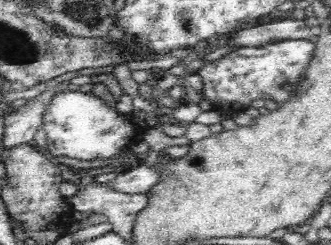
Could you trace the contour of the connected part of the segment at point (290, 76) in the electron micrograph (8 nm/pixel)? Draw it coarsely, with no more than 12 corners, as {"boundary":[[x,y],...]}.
{"boundary":[[315,43],[241,47],[199,70],[218,112],[286,102]]}

